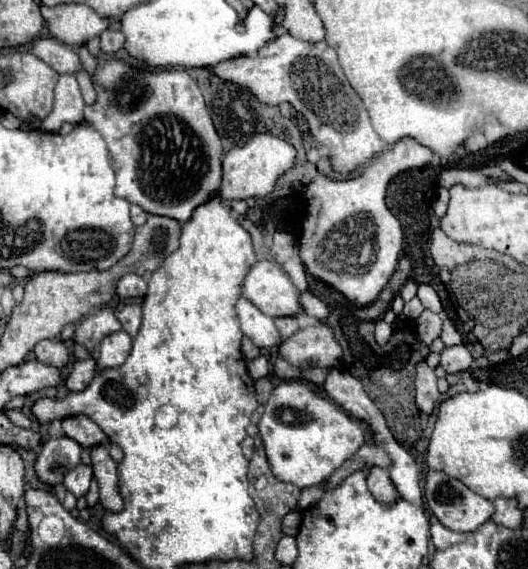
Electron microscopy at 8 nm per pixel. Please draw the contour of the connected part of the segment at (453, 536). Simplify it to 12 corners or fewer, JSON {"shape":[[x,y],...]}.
{"shape":[[429,517],[429,537],[435,549],[463,543],[471,533],[447,529]]}

